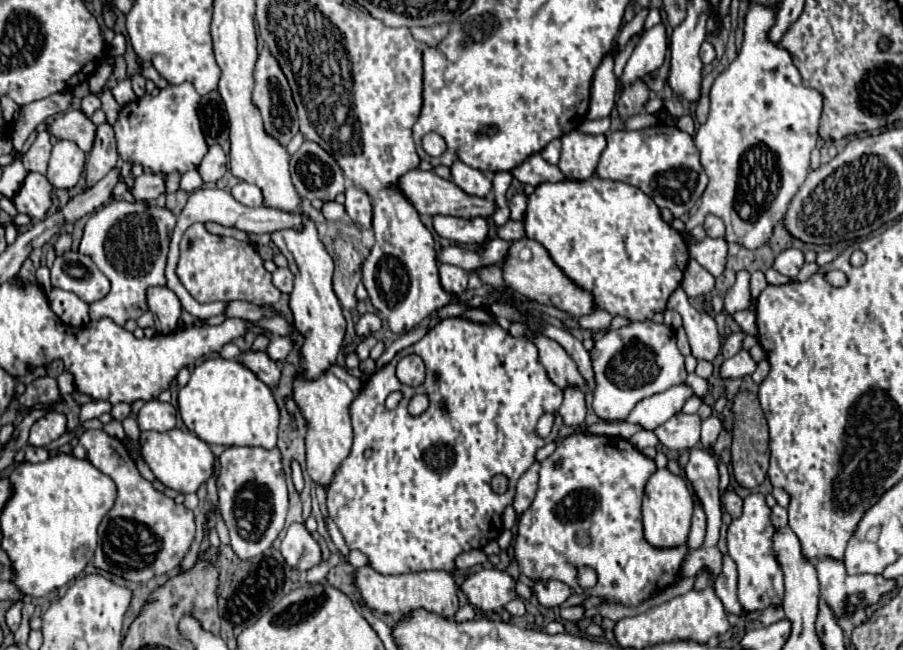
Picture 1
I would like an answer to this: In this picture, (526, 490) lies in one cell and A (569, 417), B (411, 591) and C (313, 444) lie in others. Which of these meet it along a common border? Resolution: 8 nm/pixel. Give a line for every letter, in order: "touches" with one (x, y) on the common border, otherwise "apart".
A: apart
B: apart
C: apart

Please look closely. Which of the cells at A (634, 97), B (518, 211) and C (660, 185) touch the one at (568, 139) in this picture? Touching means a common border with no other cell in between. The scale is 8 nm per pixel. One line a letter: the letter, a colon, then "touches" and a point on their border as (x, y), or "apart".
A: apart
B: apart
C: touches (601, 154)

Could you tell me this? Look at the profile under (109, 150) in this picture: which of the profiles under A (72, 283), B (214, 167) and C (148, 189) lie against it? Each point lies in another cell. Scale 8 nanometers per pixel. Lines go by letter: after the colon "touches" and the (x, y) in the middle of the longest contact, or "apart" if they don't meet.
A: apart
B: apart
C: apart

